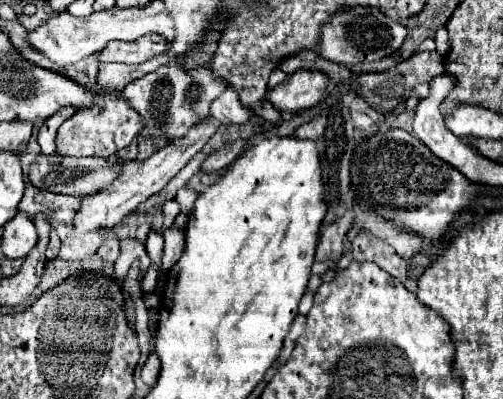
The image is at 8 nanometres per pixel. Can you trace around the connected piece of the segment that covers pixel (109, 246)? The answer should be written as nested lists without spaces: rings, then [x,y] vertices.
[[[109,238],[99,250],[97,254],[105,260],[105,262],[115,262],[119,258],[119,240],[117,238]]]

